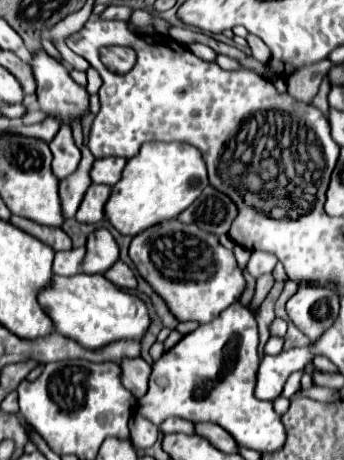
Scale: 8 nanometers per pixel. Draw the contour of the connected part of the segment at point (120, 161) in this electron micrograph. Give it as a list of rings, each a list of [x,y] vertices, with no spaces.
[[[100,158],[94,160],[92,170],[90,170],[90,178],[94,184],[116,184],[116,180],[120,180],[120,172],[126,166],[126,158]]]

